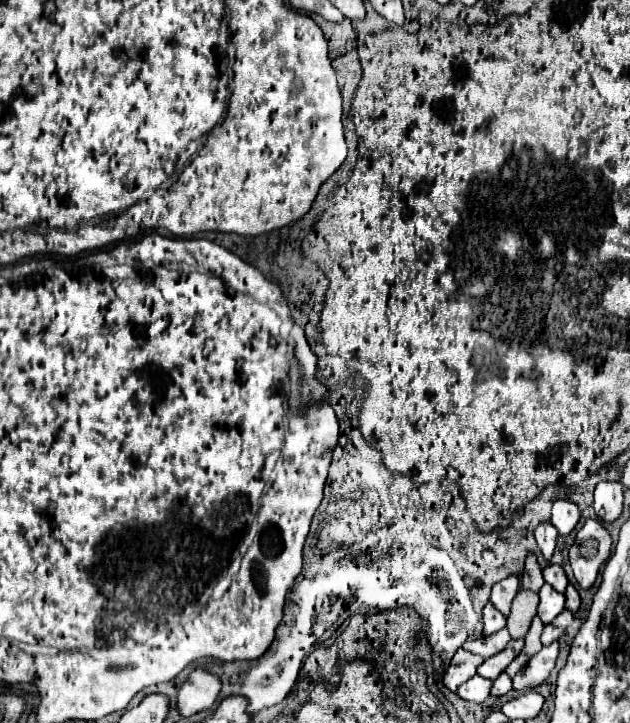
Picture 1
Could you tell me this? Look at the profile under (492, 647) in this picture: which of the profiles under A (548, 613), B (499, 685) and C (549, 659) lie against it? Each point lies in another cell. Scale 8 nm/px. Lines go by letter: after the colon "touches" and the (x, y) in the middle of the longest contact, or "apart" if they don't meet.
A: apart
B: apart
C: apart

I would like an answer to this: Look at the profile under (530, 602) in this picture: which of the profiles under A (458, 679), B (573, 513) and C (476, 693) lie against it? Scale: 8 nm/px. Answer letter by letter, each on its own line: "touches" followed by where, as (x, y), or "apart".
A: apart
B: apart
C: apart

